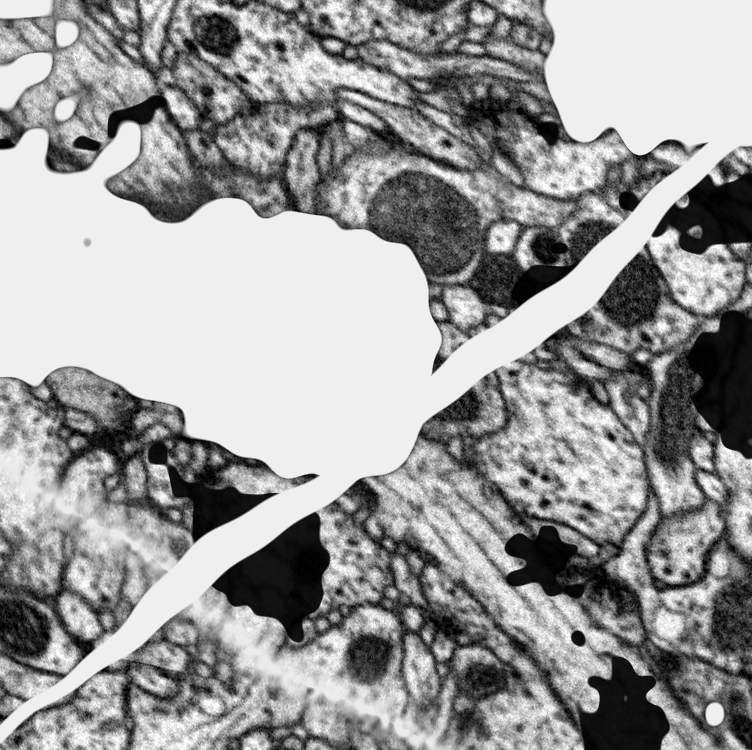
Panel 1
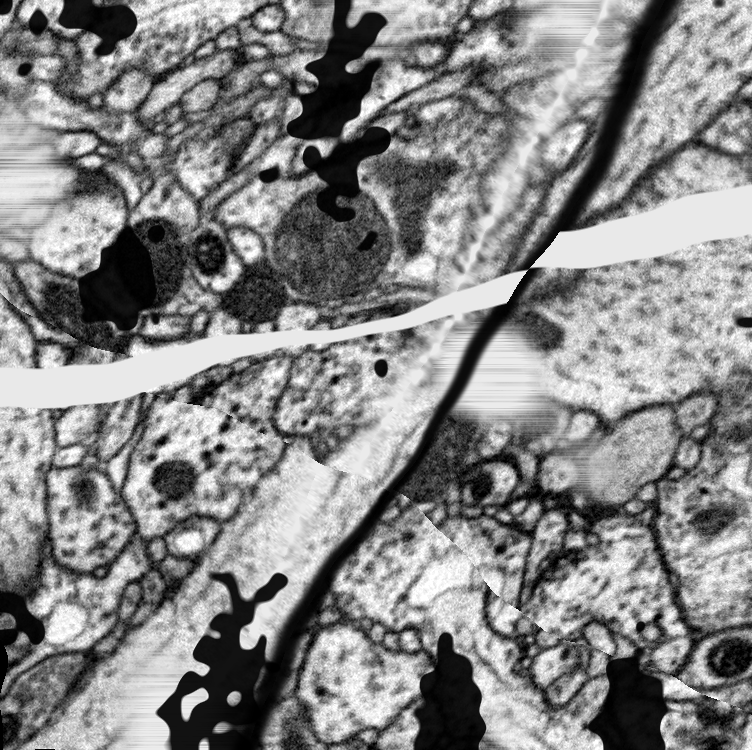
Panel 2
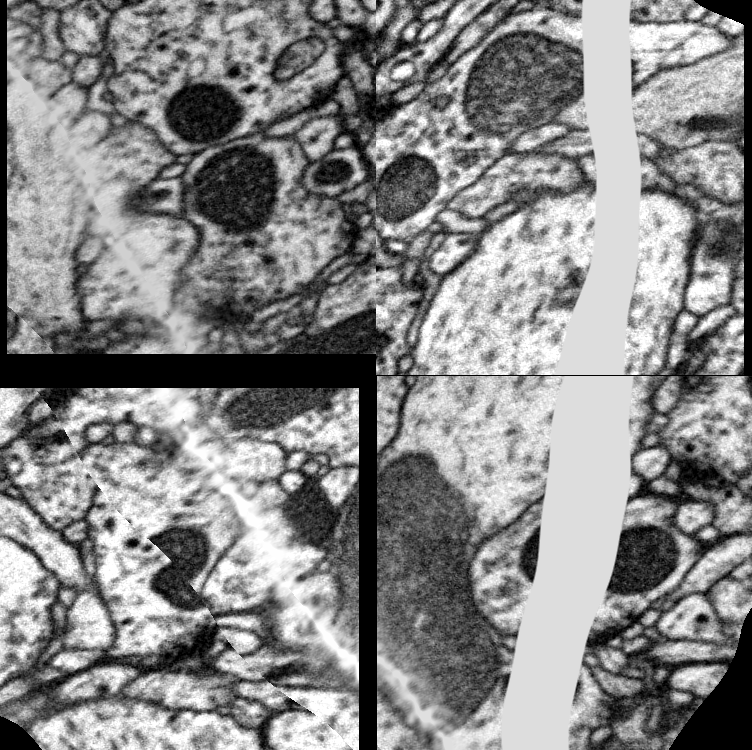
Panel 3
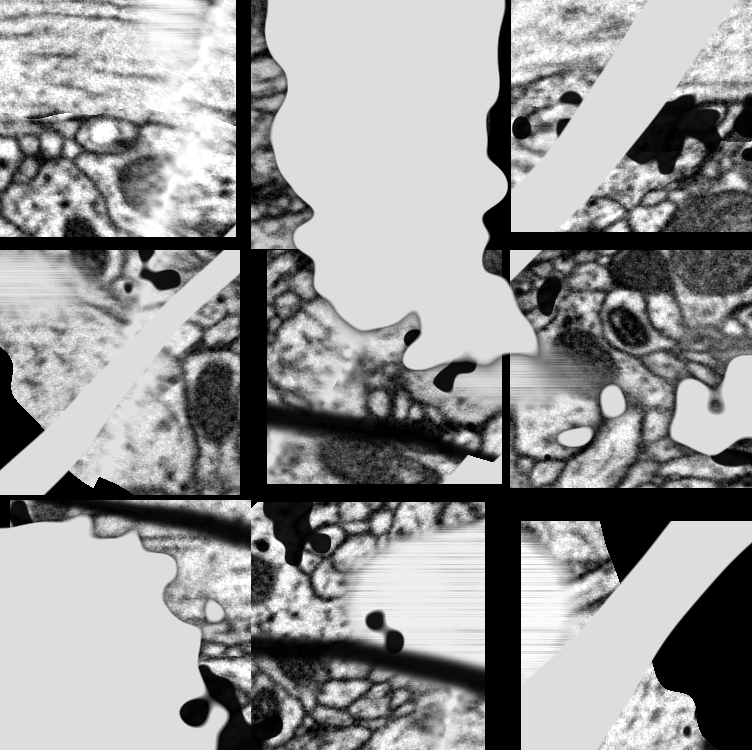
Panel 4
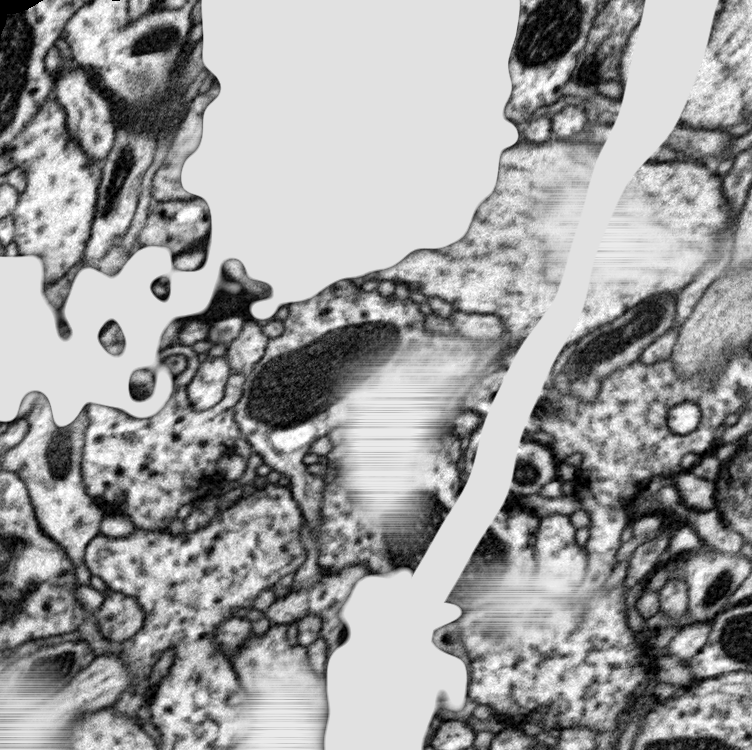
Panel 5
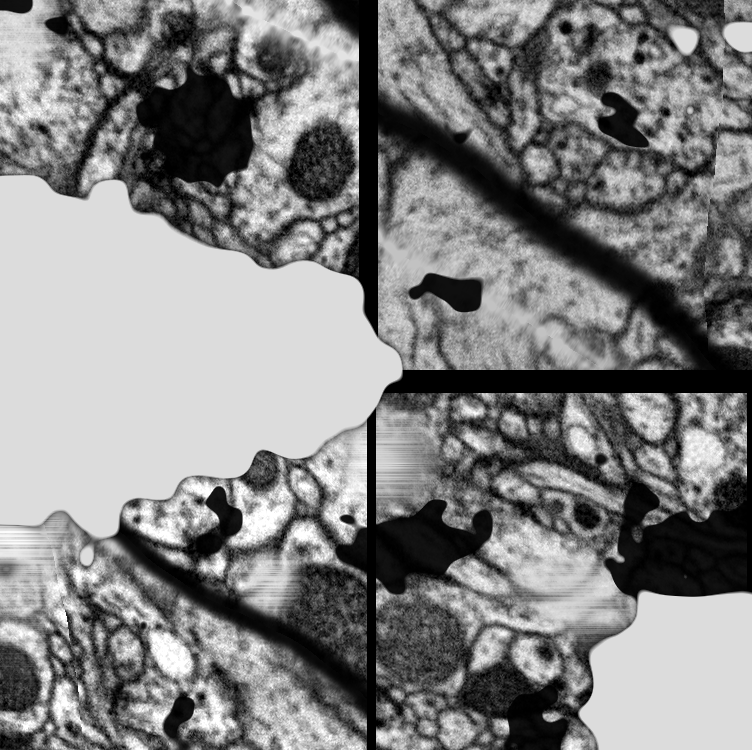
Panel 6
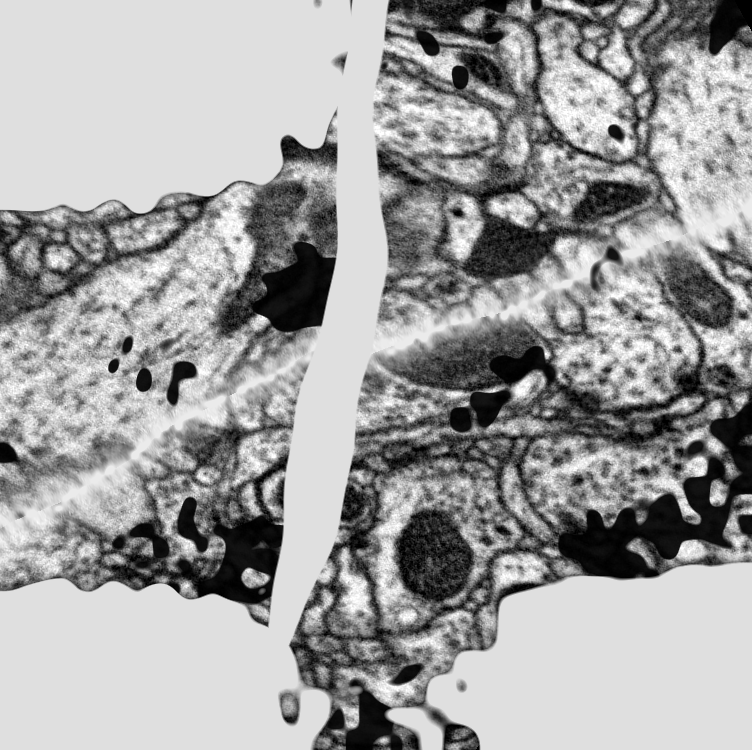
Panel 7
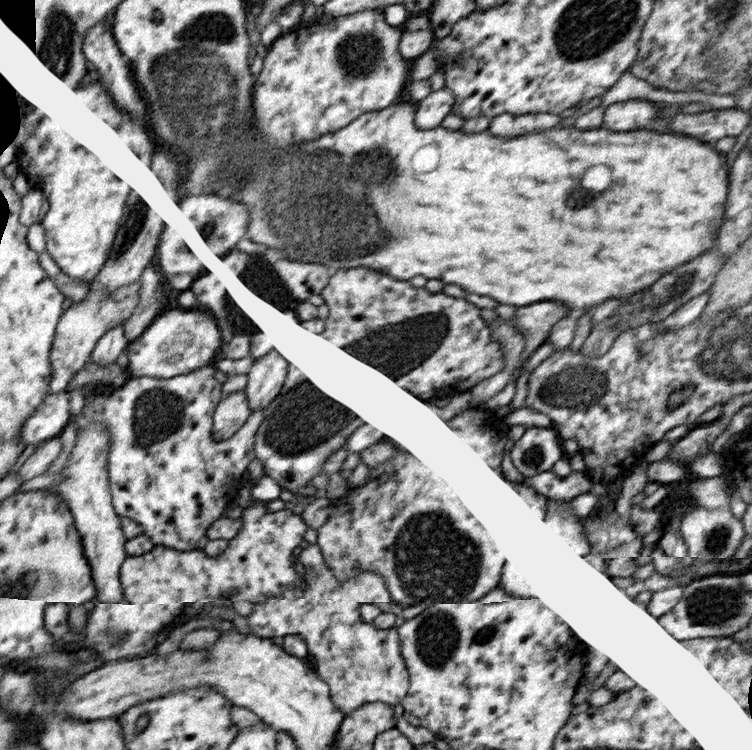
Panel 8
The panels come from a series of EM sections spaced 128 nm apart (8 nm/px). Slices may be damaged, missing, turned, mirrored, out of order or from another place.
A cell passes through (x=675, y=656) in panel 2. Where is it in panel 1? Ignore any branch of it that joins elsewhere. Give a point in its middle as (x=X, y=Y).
(x=85, y=622)

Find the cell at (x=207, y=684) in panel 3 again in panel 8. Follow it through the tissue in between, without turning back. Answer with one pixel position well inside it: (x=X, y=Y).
(x=77, y=330)

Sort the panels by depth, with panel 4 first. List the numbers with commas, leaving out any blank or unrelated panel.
4, 2, 1, 6, 7, 5, 8, 3

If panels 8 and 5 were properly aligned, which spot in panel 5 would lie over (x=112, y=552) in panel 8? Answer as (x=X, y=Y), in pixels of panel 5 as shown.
(x=82, y=531)

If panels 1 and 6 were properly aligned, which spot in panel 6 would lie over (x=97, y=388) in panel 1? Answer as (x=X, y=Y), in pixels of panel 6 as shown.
(x=135, y=16)

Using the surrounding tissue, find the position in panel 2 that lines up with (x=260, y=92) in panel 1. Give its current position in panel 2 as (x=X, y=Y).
(x=505, y=101)

